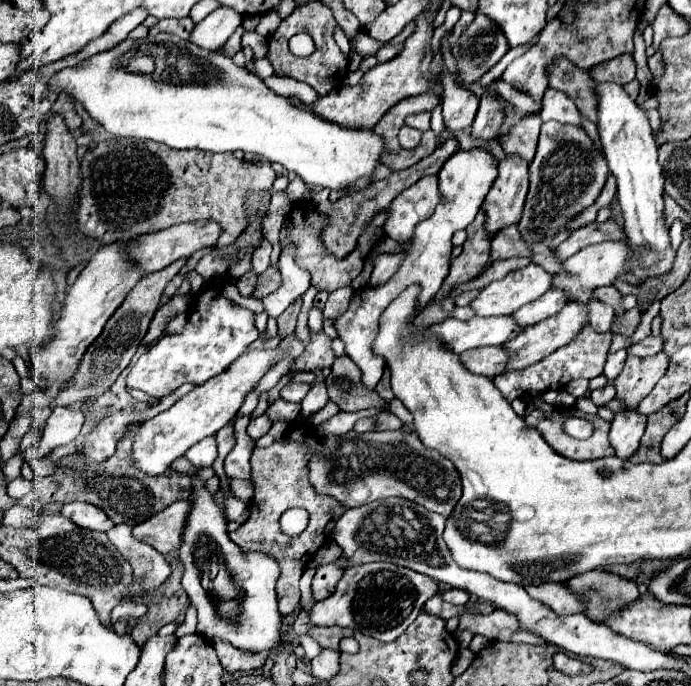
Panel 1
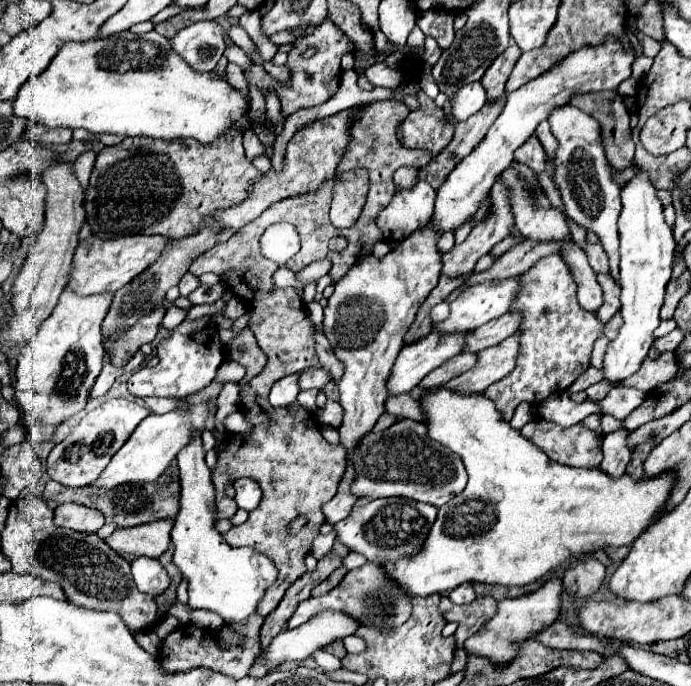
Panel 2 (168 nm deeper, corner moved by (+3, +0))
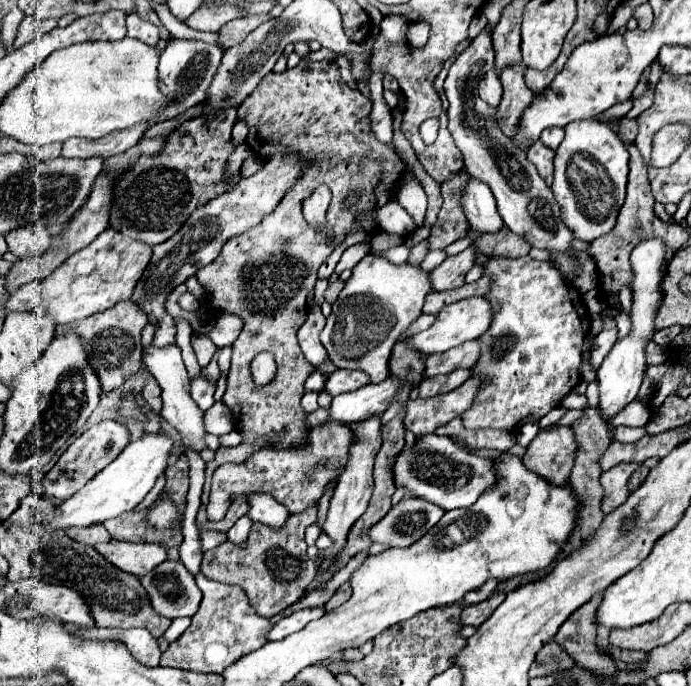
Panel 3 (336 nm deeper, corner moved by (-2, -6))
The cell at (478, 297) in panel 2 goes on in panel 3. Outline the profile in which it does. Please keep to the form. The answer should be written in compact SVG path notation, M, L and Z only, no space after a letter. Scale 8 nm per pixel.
M483 296L467 298L467 300L455 302L455 304L451 304L451 306L445 306L445 308L437 314L433 326L427 328L427 330L423 330L423 332L419 332L419 334L415 334L415 336L411 336L411 338L407 340L407 344L409 344L411 348L415 348L417 352L427 354L427 356L429 356L429 354L439 354L439 352L445 352L445 350L449 350L449 348L455 348L455 346L459 346L459 344L463 344L463 342L467 342L467 340L479 338L479 336L491 326L491 318L493 318L493 316L491 316L491 306L487 304L487 300L485 300Z

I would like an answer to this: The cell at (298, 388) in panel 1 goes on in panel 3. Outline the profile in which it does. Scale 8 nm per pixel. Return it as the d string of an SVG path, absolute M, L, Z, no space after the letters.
M335 370L329 374L329 380L325 384L325 392L331 396L357 390L361 386L367 386L371 380L361 370Z

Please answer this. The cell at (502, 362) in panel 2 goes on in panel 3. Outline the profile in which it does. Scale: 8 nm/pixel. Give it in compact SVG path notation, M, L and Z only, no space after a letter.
M471 376L465 384L455 388L449 394L433 396L427 400L407 400L407 414L405 414L405 428L411 430L417 438L423 434L431 434L437 426L451 422L453 418L461 416L477 396L479 378Z

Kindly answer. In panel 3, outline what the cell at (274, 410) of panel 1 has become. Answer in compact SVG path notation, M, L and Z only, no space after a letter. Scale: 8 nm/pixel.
M315 368L315 370L311 372L311 376L307 378L307 382L305 382L305 390L321 392L321 390L323 390L323 386L325 386L325 382L327 382L327 374Z

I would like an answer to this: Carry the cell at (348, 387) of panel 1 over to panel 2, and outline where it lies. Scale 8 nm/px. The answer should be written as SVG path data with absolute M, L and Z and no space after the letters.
M316 332L316 354L318 354L318 360L320 360L322 368L326 368L330 372L332 382L338 384L338 380L342 378L342 372L344 372L342 362L334 356L334 352L332 352L330 342L326 340L326 336L318 334L318 332Z

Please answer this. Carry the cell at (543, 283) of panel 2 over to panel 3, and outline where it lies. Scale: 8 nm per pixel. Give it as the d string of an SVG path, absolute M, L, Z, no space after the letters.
M531 256L521 258L491 258L483 266L483 276L491 278L491 290L485 294L493 310L493 322L487 332L479 336L481 354L473 376L483 378L479 394L465 414L461 414L463 426L469 430L515 430L517 426L543 418L551 408L559 406L561 400L575 390L579 384L581 346L589 332L591 318L583 306L579 292L569 286L557 268L549 262L537 262Z

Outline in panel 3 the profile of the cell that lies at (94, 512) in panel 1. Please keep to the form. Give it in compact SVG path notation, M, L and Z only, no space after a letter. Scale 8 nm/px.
M101 524L99 526L89 526L89 528L69 528L67 536L77 540L77 542L89 544L89 546L95 546L97 542L109 542L111 540L109 532Z

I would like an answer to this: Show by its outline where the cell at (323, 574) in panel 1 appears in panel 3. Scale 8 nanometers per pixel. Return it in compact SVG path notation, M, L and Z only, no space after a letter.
M345 582L345 584L339 586L339 590L333 594L333 598L325 604L325 610L331 612L331 610L339 608L343 602L347 602L349 598L351 598L351 586L349 586L349 582Z

